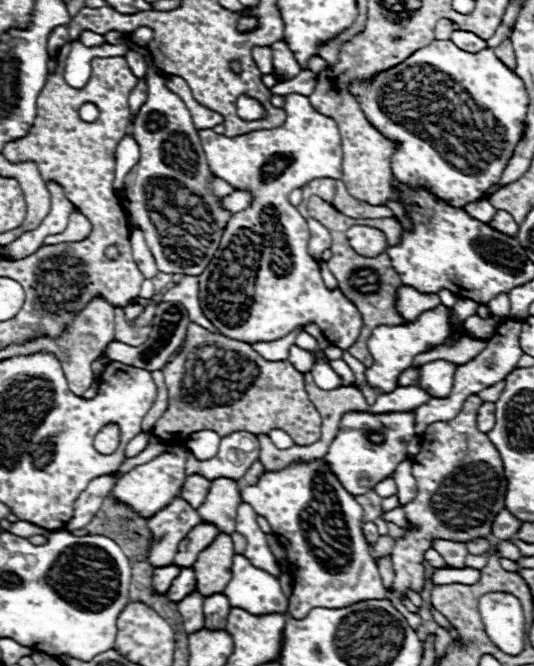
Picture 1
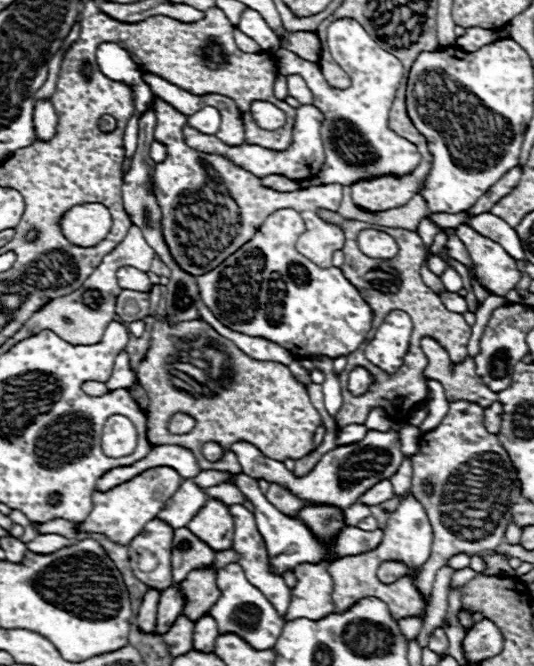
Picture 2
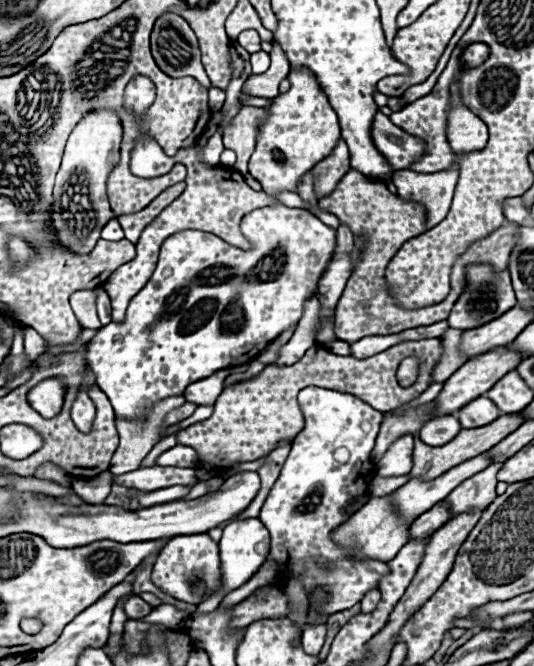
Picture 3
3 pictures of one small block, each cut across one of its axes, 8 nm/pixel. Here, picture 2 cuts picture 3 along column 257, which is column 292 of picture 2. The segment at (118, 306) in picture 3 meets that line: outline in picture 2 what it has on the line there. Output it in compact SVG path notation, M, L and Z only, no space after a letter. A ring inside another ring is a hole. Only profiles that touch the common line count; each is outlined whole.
M156 98L154 114L154 138L164 142L168 148L168 158L154 168L154 192L164 212L164 238L174 260L182 268L186 268L186 272L190 272L192 276L200 276L214 270L238 248L242 248L242 244L250 242L268 214L280 208L292 208L304 220L306 230L298 238L296 250L320 268L332 266L332 254L344 248L346 238L342 228L322 220L318 216L318 210L322 208L338 212L342 202L340 184L320 184L294 192L276 192L264 186L260 176L254 176L242 166L236 166L226 156L198 152L186 146L182 138L186 116L174 110L168 102Z

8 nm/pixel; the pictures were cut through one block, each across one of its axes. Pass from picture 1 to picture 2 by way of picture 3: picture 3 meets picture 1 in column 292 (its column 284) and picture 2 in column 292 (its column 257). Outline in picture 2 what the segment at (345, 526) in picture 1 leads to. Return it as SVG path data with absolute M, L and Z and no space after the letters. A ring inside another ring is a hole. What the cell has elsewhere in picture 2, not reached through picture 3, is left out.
M330 562L300 564L294 570L298 584L292 588L292 600L286 612L286 620L322 620L330 612L334 612L332 578L326 572L328 564Z

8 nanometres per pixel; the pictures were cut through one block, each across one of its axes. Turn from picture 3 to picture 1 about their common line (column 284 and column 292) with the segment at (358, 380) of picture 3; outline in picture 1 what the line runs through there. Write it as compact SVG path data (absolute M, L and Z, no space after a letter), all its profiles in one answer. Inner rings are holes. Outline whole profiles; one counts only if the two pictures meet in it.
M192 322L186 332L182 354L164 366L164 376L168 384L168 410L162 418L158 418L152 430L154 436L164 442L182 442L186 436L198 430L212 430L218 436L228 436L240 430L252 434L268 434L272 428L288 432L298 446L310 446L320 440L322 420L320 412L314 408L308 392L304 390L304 374L286 360L264 360L258 352L252 350L250 344L210 332ZM196 348L206 348L206 352L194 352ZM206 360L212 362L208 370L204 368ZM194 368L198 368L198 372ZM196 374L208 376L196 378ZM228 402L230 406L226 406Z

